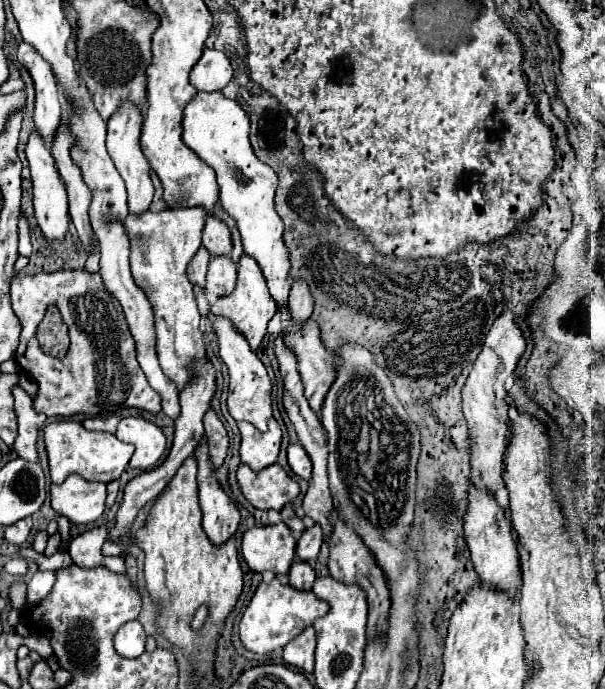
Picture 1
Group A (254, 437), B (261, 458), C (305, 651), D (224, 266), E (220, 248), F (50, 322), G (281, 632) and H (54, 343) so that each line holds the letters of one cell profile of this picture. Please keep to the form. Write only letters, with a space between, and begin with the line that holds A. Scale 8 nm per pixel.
A B
C
D
E
F H
G

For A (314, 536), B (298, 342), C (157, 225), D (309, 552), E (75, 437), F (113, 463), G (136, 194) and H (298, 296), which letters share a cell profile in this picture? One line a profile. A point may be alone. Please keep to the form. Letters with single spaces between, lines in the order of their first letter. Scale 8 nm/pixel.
A D
B
C
E F
G
H

